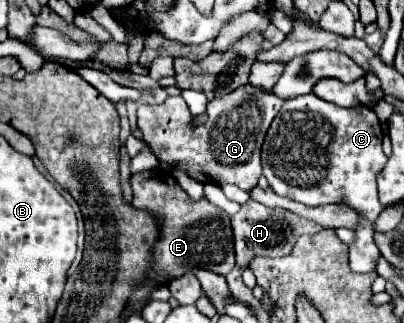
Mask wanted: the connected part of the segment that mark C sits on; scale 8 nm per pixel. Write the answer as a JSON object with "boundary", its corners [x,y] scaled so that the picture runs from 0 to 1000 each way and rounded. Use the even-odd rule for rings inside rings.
{"boundary":[[[757,291],[748,303],[728,303],[698,322],[698,341],[668,384],[668,402],[653,427],[649,452],[649,520],[653,545],[668,563],[668,582],[708,613],[748,625],[757,638],[792,638],[792,632],[832,632],[847,625],[861,644],[891,663],[891,693],[881,700],[876,749],[861,762],[861,805],[876,842],[926,842],[926,811],[936,805],[941,780],[926,755],[926,681],[946,656],[936,625],[931,588],[931,545],[936,526],[955,508],[955,483],[946,471],[946,390],[926,353],[926,341],[906,328],[847,334],[817,322],[777,291]]]}

